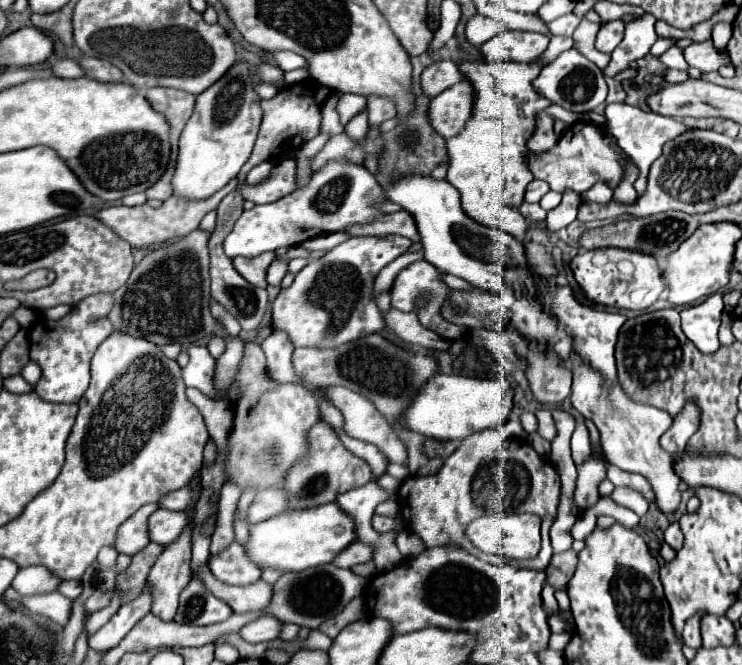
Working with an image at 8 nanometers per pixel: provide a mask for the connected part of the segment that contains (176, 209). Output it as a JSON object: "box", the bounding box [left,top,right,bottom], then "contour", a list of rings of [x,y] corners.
{"box":[97,179,237,249],"contour":[[[233,179],[227,187],[223,187],[221,191],[217,191],[211,199],[205,199],[205,201],[185,201],[185,199],[179,199],[179,197],[171,197],[167,199],[159,209],[153,209],[153,207],[125,207],[125,205],[111,205],[111,207],[103,207],[101,211],[97,211],[97,219],[111,227],[123,241],[127,241],[133,249],[151,249],[151,247],[157,247],[157,245],[163,245],[167,241],[175,241],[175,239],[181,239],[183,235],[189,235],[191,231],[195,231],[199,227],[199,221],[209,213],[209,211],[215,211],[217,205],[221,203],[221,199],[231,193],[235,189],[235,183],[237,179]]]}

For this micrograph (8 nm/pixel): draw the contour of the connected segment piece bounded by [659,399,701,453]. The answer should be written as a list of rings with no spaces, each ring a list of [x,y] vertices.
[[[687,399],[687,403],[683,405],[683,411],[679,411],[679,415],[673,419],[673,425],[669,431],[663,433],[661,437],[661,447],[667,453],[675,453],[675,451],[683,451],[683,447],[687,445],[687,441],[691,439],[691,435],[697,431],[699,427],[699,405],[695,403],[695,399]]]

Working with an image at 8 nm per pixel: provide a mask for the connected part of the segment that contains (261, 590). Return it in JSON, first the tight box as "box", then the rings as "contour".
{"box":[197,567,273,613],"contour":[[[199,567],[197,571],[197,577],[203,579],[205,587],[209,591],[215,593],[215,597],[223,599],[225,603],[229,603],[229,607],[235,611],[235,613],[255,613],[255,611],[265,611],[269,607],[269,601],[271,601],[271,595],[273,595],[273,589],[269,583],[265,581],[257,581],[253,585],[245,585],[245,587],[235,587],[235,585],[225,585],[225,583],[219,583],[209,567]]]}

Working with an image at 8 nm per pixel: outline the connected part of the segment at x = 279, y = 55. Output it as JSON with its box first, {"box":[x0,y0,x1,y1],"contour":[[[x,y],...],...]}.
{"box":[271,51,305,71],"contour":[[[275,51],[271,55],[273,55],[273,59],[281,71],[293,71],[293,69],[305,67],[305,59],[301,59],[299,55],[295,55],[291,51]]]}

